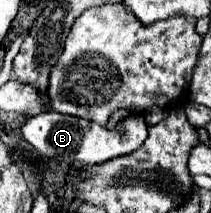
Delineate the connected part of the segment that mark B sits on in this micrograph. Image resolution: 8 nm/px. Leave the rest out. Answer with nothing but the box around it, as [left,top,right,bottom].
[22,111,148,165]

